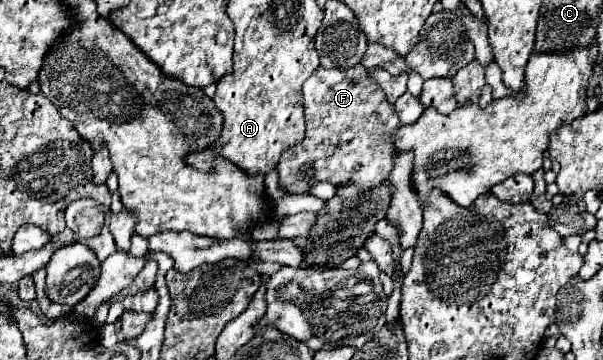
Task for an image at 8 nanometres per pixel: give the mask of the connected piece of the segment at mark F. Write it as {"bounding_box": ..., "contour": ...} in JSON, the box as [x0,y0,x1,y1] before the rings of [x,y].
{"bounding_box":[278,64,400,194],"contour":[[[358,64],[354,68],[318,68],[302,88],[304,94],[304,110],[306,110],[306,138],[286,150],[278,164],[280,186],[290,194],[308,194],[308,190],[318,182],[332,184],[354,184],[360,188],[370,188],[388,178],[394,168],[394,148],[390,142],[392,132],[400,126],[398,116],[394,114],[394,106],[382,98],[376,82],[368,76],[368,70]]]}

